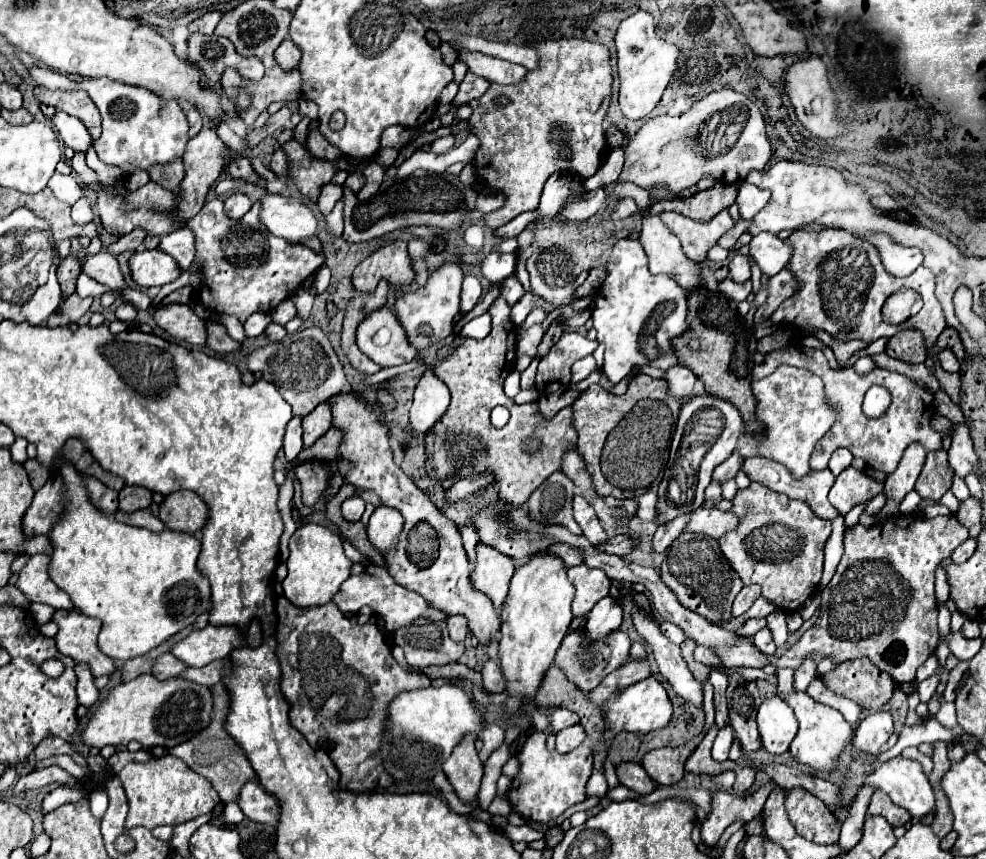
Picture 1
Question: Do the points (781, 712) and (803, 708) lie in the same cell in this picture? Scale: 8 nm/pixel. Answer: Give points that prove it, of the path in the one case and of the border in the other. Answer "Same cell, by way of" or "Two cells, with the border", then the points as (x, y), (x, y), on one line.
Two cells, with the border (776, 694), (792, 707), (799, 722), (798, 733), (794, 740), (792, 740), (789, 750)

